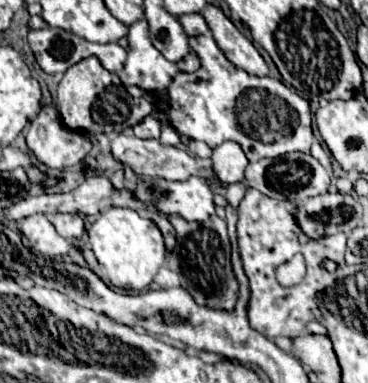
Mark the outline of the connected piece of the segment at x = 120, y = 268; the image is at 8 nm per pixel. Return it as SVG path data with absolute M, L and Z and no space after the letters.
M110 208L106 210L88 230L90 248L96 254L100 266L106 270L110 282L126 290L144 290L154 280L156 272L164 264L166 248L158 226L142 218L132 208Z

